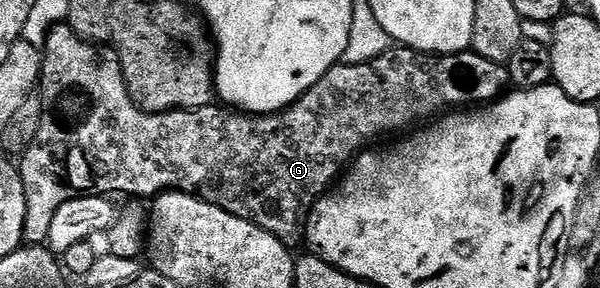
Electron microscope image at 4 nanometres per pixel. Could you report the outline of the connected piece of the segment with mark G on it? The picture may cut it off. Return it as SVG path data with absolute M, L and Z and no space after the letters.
M69 23L57 24L48 34L46 46L42 49L42 79L40 81L40 95L42 97L42 117L40 118L40 134L36 134L36 142L20 157L20 171L24 182L24 194L26 195L26 221L24 222L24 241L30 246L42 246L50 239L52 230L52 218L60 206L64 206L70 200L76 200L79 196L105 196L110 192L123 192L126 198L153 198L163 192L189 192L192 196L198 196L201 200L207 200L220 210L232 214L236 218L244 218L264 230L268 230L280 242L287 246L303 243L306 240L306 227L310 221L310 212L314 209L314 203L321 196L331 191L332 185L339 179L343 171L342 164L349 165L357 157L358 153L369 149L373 140L386 136L389 132L402 132L413 129L447 110L458 110L463 106L485 106L498 99L511 87L510 70L507 65L497 64L473 50L464 52L447 52L435 54L432 52L418 52L415 48L405 46L392 46L380 58L363 64L348 64L339 62L333 64L312 86L299 98L295 104L289 104L280 112L269 114L247 114L241 110L235 110L229 106L211 106L208 108L191 108L179 110L169 114L161 112L146 112L138 108L136 102L128 94L126 79L120 66L120 58L113 47L102 42L85 40L76 34L76 30L70 28Z

